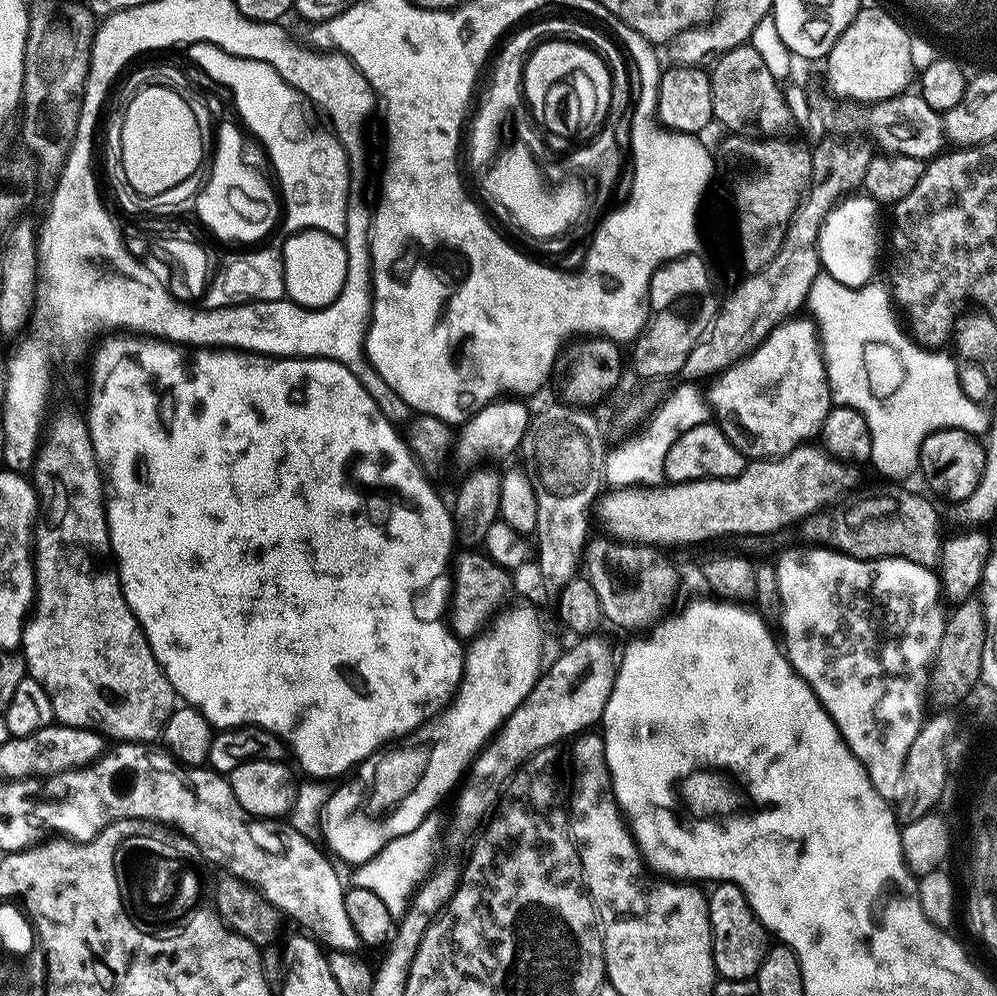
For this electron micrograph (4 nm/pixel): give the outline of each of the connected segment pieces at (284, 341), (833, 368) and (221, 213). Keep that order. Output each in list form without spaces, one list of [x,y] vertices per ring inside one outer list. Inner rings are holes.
[[[369,257],[367,260],[352,260],[352,268],[348,271],[348,276],[345,279],[345,284],[343,284],[343,288],[341,292],[339,292],[338,296],[335,300],[326,305],[324,308],[310,309],[303,308],[303,306],[299,306],[295,303],[292,303],[291,300],[285,298],[283,300],[250,300],[243,304],[229,304],[227,308],[210,308],[207,306],[199,306],[200,308],[195,308],[192,304],[183,304],[182,301],[179,300],[176,296],[171,296],[168,293],[168,288],[163,284],[162,281],[159,280],[158,277],[155,276],[154,273],[151,272],[151,267],[147,263],[144,263],[141,268],[136,268],[136,264],[132,264],[131,260],[128,260],[128,269],[124,271],[122,274],[126,279],[132,279],[134,282],[138,282],[138,294],[148,303],[152,303],[152,328],[151,331],[156,333],[159,337],[165,338],[167,340],[174,340],[177,336],[181,336],[183,341],[187,341],[192,336],[199,336],[199,343],[204,346],[229,346],[231,348],[235,348],[237,350],[245,350],[247,352],[255,352],[257,354],[263,354],[269,358],[323,358],[325,360],[337,360],[340,364],[348,365],[350,371],[356,375],[358,378],[358,382],[361,384],[370,395],[374,398],[374,402],[380,408],[380,412],[385,416],[388,420],[393,422],[399,422],[400,419],[403,418],[404,415],[407,417],[409,415],[410,409],[408,404],[397,394],[392,387],[386,382],[386,378],[382,378],[376,369],[375,365],[372,364],[371,360],[366,358],[366,337],[368,334],[368,329],[370,327],[370,313],[372,311],[372,305],[374,303],[374,293],[370,287],[372,283],[372,257]]]
[[[819,274],[816,276],[809,287],[806,308],[812,311],[812,316],[816,319],[815,327],[818,329],[818,344],[822,349],[822,357],[824,360],[824,369],[828,372],[828,385],[832,391],[833,405],[842,408],[853,408],[866,420],[868,433],[870,434],[870,442],[872,443],[872,458],[870,461],[871,467],[874,466],[881,472],[881,477],[887,478],[892,482],[904,482],[906,478],[913,471],[914,473],[920,466],[920,447],[922,442],[930,434],[940,432],[943,428],[961,428],[964,432],[971,432],[973,434],[979,433],[980,428],[980,411],[981,407],[968,400],[960,386],[960,376],[952,364],[948,364],[948,360],[929,358],[925,355],[920,355],[920,352],[915,350],[911,342],[904,344],[904,340],[900,340],[900,332],[892,332],[892,325],[897,322],[893,314],[888,313],[890,309],[890,296],[883,283],[869,282],[861,286],[861,288],[851,288],[842,282],[838,282],[827,274]]]
[[[232,122],[218,128],[216,150],[210,176],[196,198],[196,212],[203,224],[218,237],[234,242],[254,242],[277,225],[280,202],[275,187],[268,182],[252,158],[246,154],[245,133]]]

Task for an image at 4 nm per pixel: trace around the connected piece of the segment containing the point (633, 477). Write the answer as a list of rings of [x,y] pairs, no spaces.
[[[682,382],[666,401],[659,405],[659,408],[651,415],[645,425],[644,434],[624,445],[621,449],[616,449],[612,456],[618,461],[618,480],[622,486],[646,486],[653,482],[664,480],[664,466],[666,454],[669,453],[670,446],[674,444],[681,432],[693,429],[696,425],[707,424],[712,418],[712,408],[707,395],[697,389],[695,383]]]

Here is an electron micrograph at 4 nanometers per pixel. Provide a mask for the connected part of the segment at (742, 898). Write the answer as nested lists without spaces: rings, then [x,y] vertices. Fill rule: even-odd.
[[[720,882],[715,885],[713,892],[707,893],[708,917],[712,927],[712,953],[716,963],[717,973],[725,980],[750,980],[755,977],[764,964],[764,959],[768,956],[770,947],[770,933],[763,921],[756,916],[756,909],[752,908],[748,901],[748,895],[743,888],[736,884]]]

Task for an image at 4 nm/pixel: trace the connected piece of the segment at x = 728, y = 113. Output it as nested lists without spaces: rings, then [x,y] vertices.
[[[747,42],[724,52],[717,60],[720,61],[717,62],[716,69],[711,69],[710,72],[714,119],[723,124],[729,133],[741,132],[746,136],[744,138],[775,137],[776,124],[789,119],[790,113],[778,88],[776,92],[775,77],[770,74],[770,70],[766,70],[758,50],[754,50],[751,43]]]

